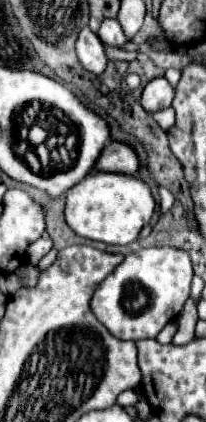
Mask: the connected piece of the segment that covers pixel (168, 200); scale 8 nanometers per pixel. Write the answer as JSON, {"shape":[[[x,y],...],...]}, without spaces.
{"shape":[[[159,187],[158,194],[159,194],[159,204],[160,204],[159,208],[160,212],[163,214],[173,206],[175,199],[173,194],[164,187]]]}

